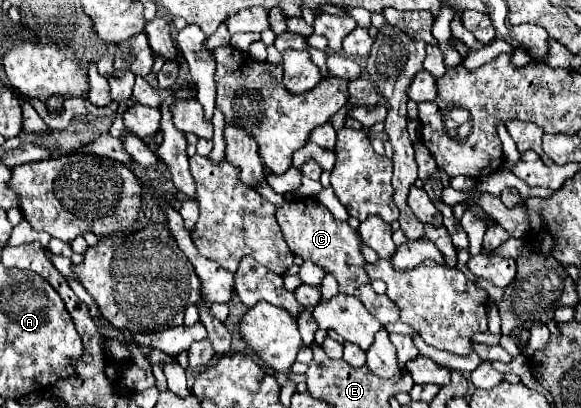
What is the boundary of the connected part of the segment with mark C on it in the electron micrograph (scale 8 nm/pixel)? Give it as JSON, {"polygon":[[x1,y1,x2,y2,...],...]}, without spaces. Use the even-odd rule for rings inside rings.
{"polygon":[[301,197,293,201,285,201,283,207,277,209,277,221,283,231,283,237,289,245,289,249,303,257,305,261,313,261,321,269,333,273,339,283,339,291,347,295,355,295,361,299,361,303,367,307,367,311,381,323,397,323,399,321,399,309,387,295,377,295,371,287,371,279,365,269,365,257,361,253,361,237,355,229,349,227,347,221,337,221,325,205,321,205,317,199]]}

